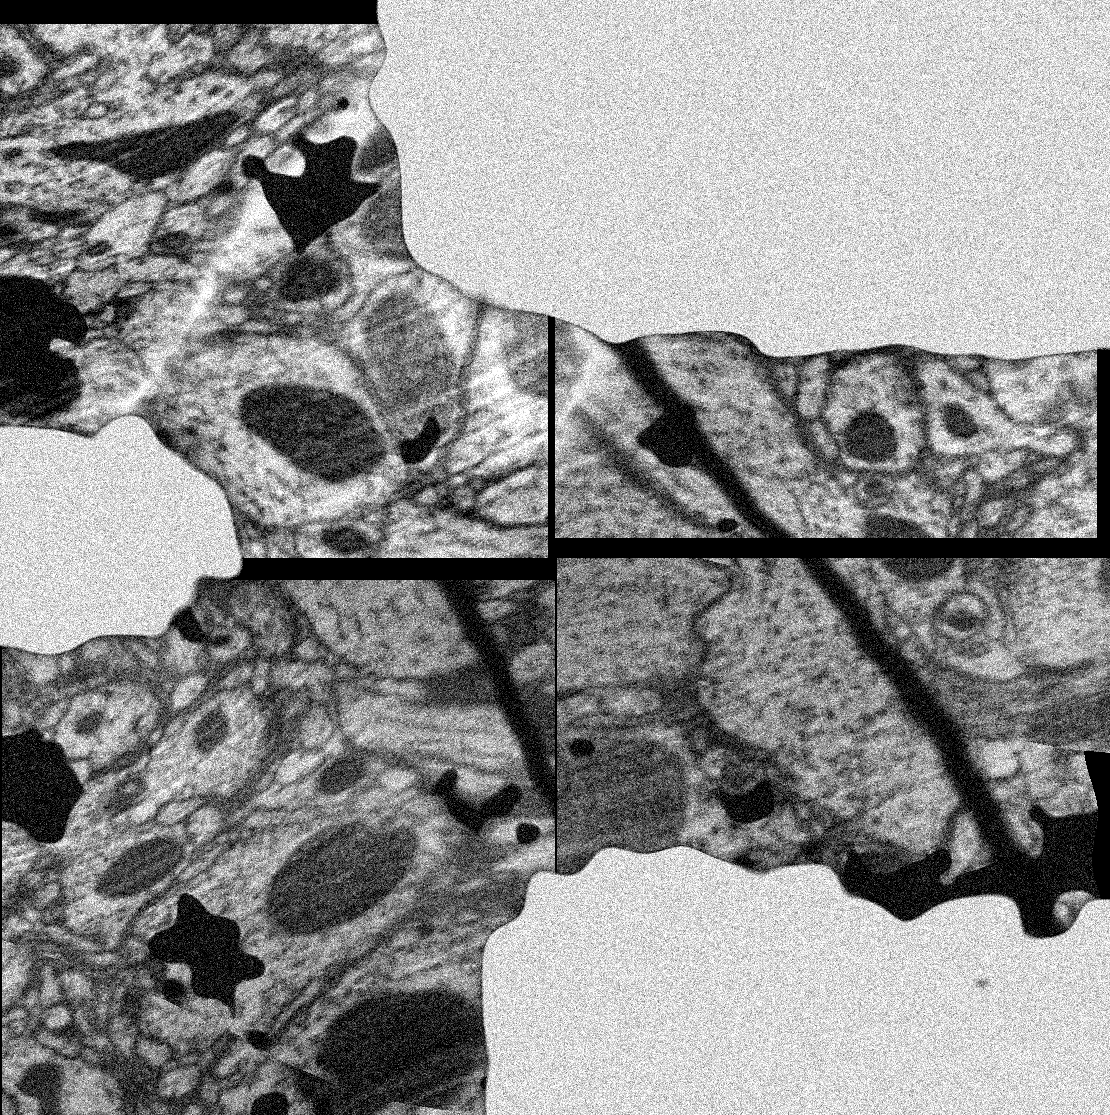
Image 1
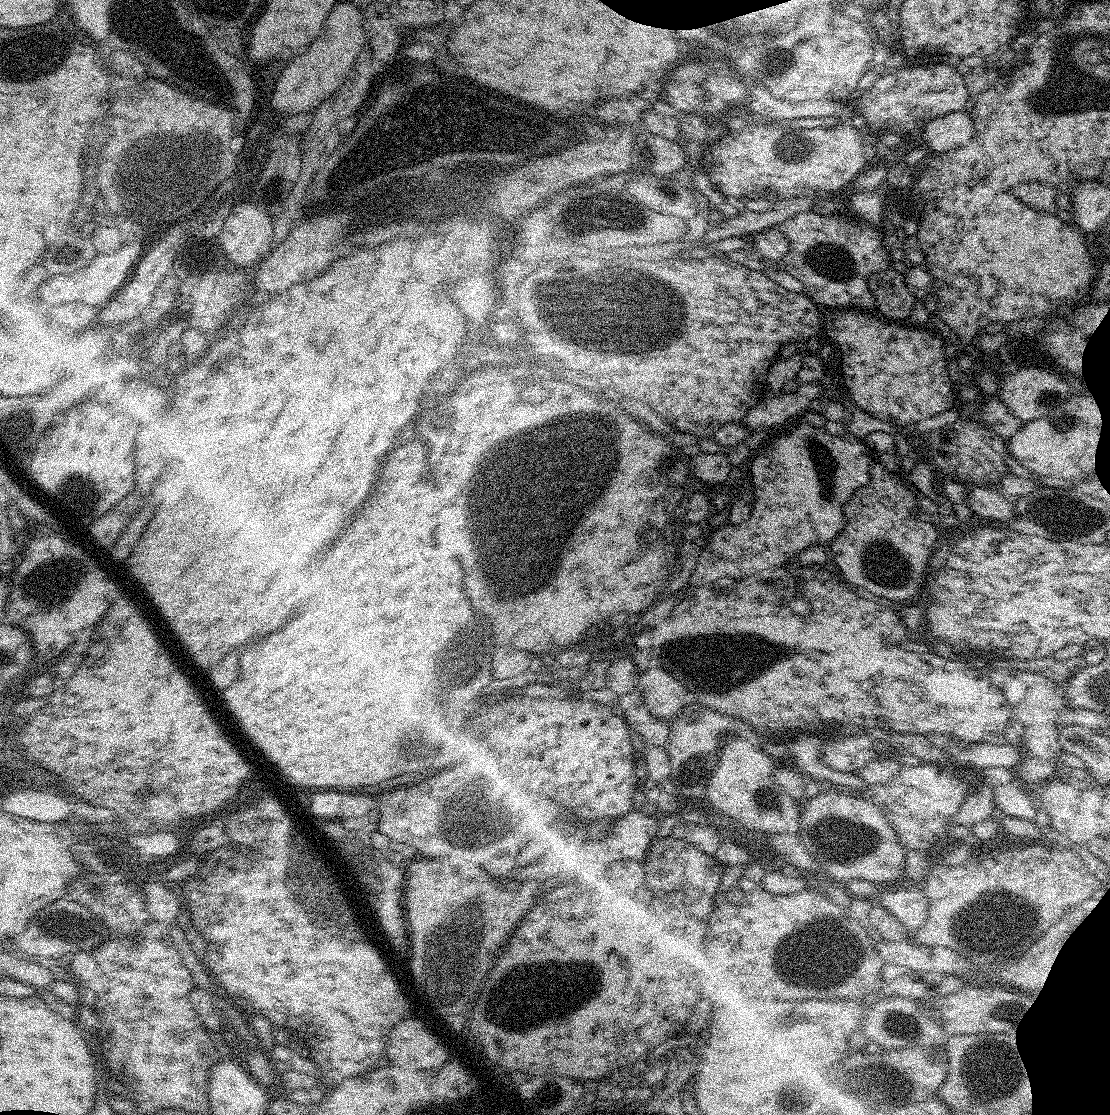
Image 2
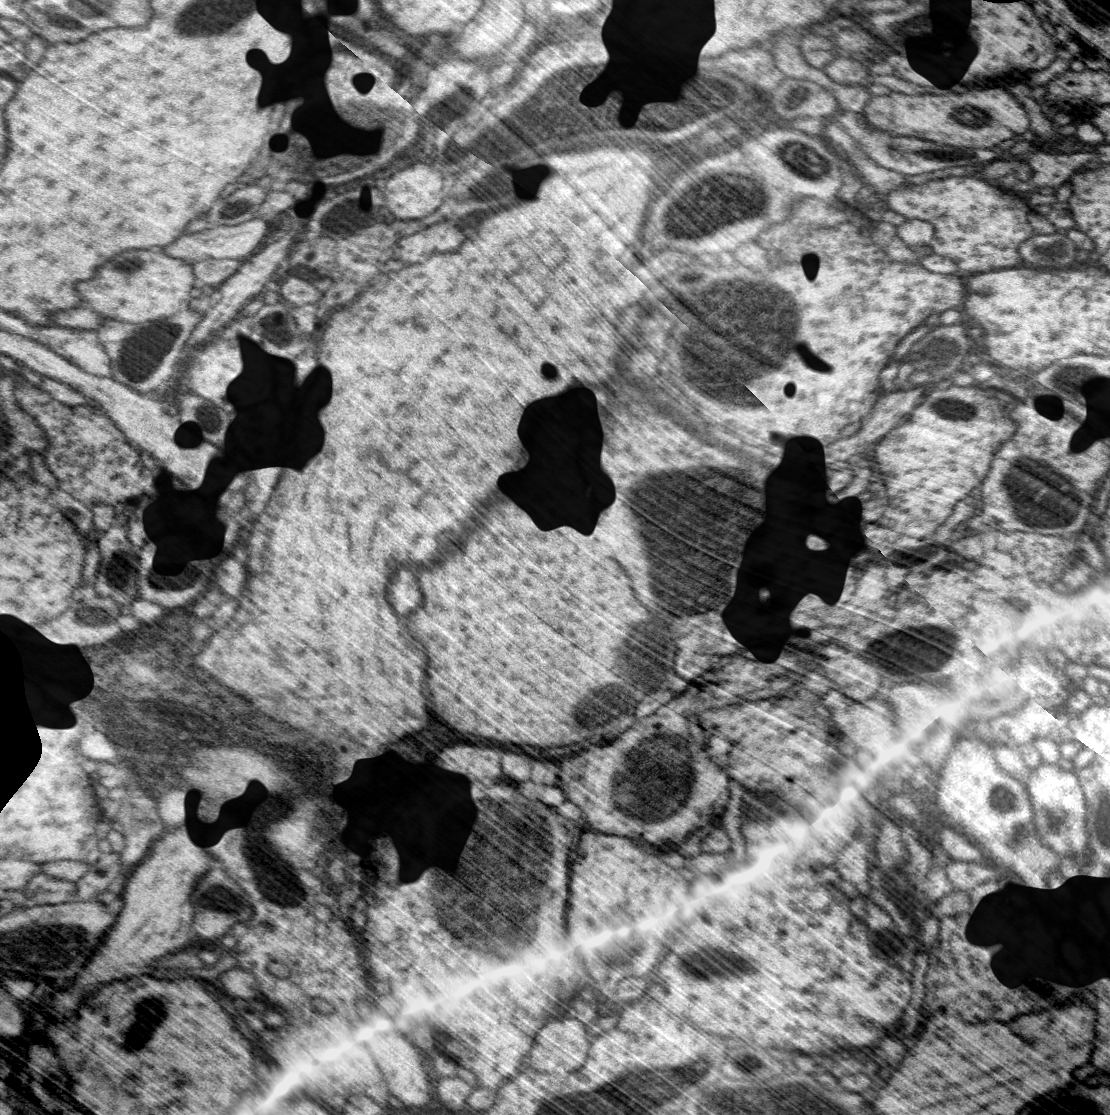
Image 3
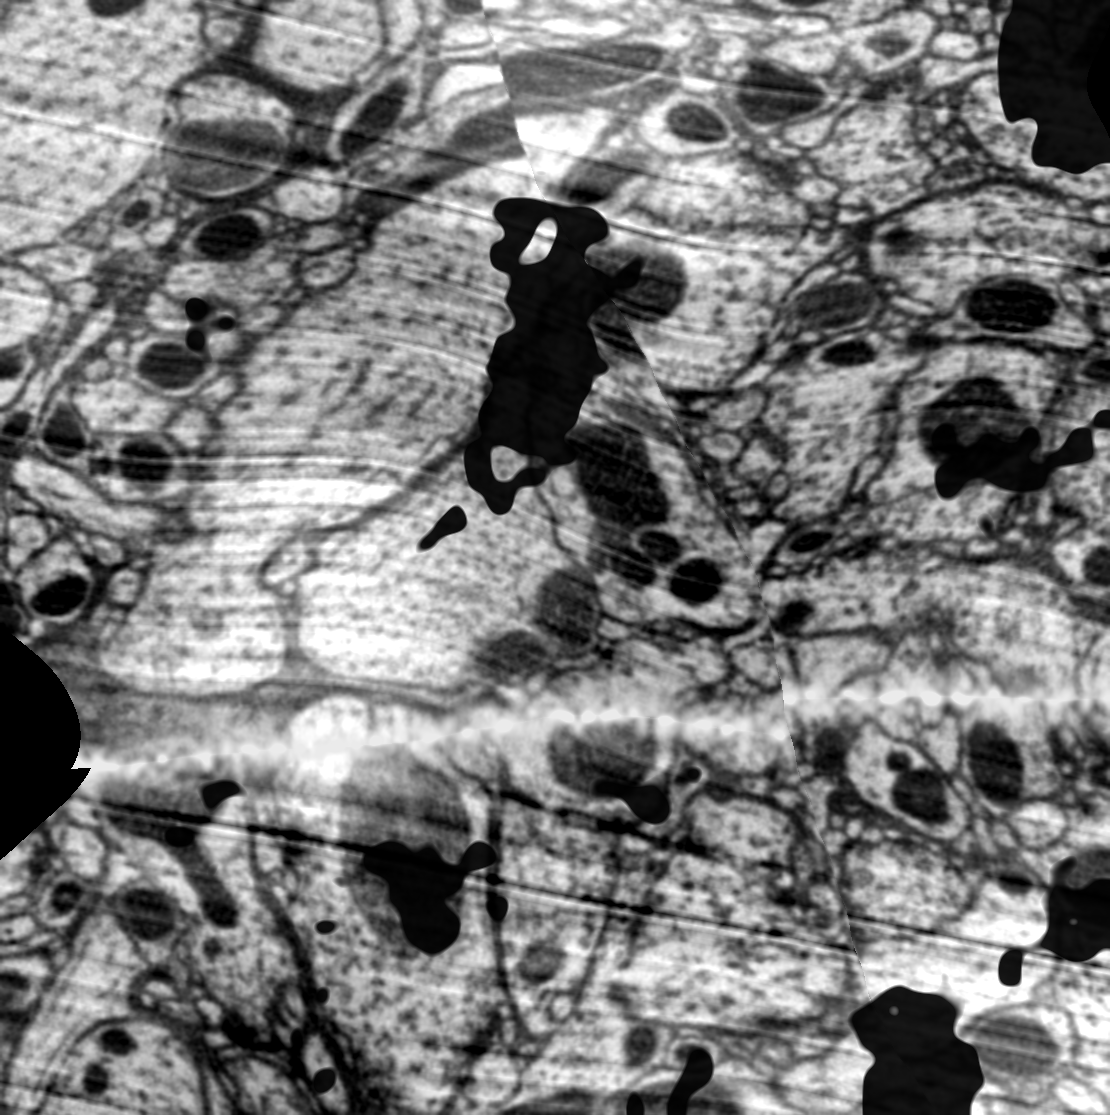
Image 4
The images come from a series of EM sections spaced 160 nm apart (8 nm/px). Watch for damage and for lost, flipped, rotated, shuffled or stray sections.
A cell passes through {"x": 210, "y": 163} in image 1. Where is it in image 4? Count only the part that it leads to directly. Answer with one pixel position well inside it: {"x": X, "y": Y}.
{"x": 765, "y": 672}

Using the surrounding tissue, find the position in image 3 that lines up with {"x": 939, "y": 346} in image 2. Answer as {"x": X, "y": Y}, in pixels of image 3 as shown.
{"x": 1107, "y": 298}

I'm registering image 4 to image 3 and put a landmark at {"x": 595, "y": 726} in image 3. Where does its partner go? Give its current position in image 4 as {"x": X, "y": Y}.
{"x": 495, "y": 680}

